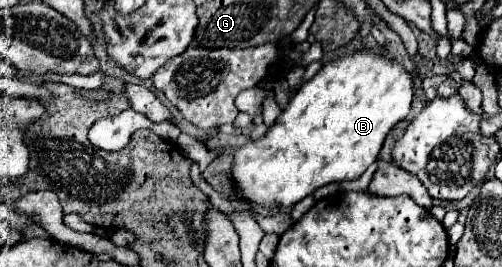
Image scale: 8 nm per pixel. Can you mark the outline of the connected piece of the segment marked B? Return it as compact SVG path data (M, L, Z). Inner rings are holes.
M355 52L353 56L343 56L323 66L309 82L305 82L295 92L295 96L283 108L275 124L269 126L263 138L249 140L233 154L229 178L233 182L235 196L251 204L251 210L273 206L287 208L325 184L357 180L377 160L381 144L389 130L409 114L411 100L411 76L403 70L403 66L383 56Z

